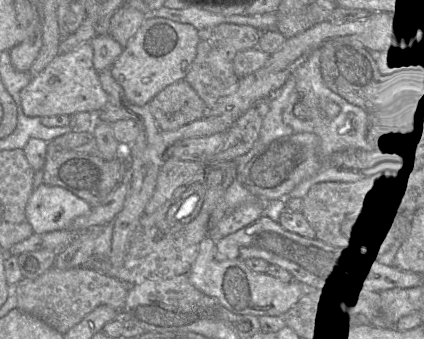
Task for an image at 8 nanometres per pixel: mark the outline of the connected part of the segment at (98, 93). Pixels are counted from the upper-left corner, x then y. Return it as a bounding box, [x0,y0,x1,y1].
[20,43,108,117]

